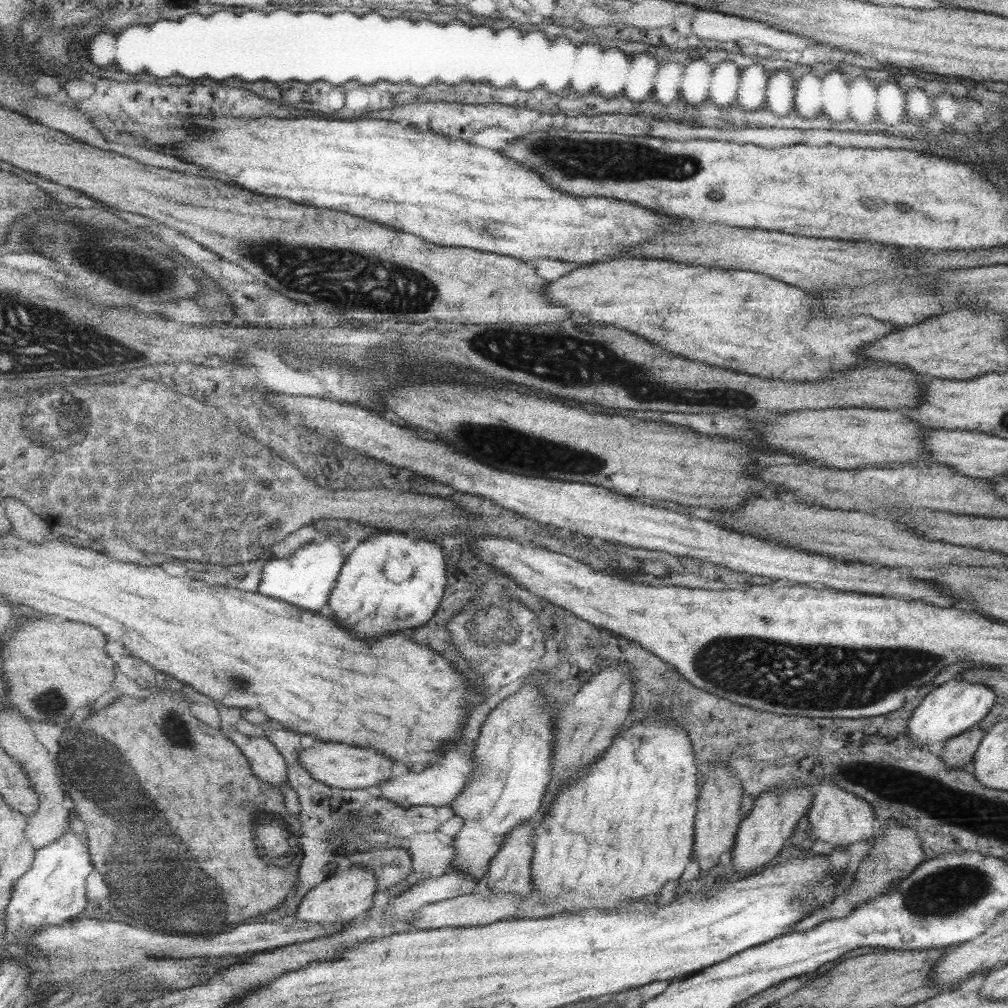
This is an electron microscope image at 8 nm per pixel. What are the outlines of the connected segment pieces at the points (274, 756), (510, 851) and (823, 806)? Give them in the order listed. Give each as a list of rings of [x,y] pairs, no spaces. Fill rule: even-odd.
[[[249,736],[242,750],[259,778],[277,787],[289,784],[287,761],[266,736]]]
[[[528,821],[508,834],[499,854],[490,863],[489,890],[495,894],[515,893],[531,897],[535,852],[535,822]]]
[[[823,780],[821,784],[815,786],[810,807],[806,812],[807,828],[812,834],[813,839],[819,842],[829,842],[834,846],[833,851],[844,848],[853,842],[863,842],[874,836],[874,814],[873,809],[869,806],[869,802],[865,802],[862,798],[841,790],[840,786]]]

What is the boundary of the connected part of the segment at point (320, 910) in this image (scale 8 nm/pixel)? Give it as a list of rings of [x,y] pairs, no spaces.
[[[352,865],[348,870],[334,869],[329,878],[306,894],[296,912],[295,920],[318,923],[346,923],[372,911],[377,878],[363,865]]]

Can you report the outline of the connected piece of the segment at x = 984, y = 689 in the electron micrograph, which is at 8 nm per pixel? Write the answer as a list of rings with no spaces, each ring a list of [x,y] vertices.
[[[959,678],[948,680],[934,689],[929,689],[919,698],[913,714],[909,717],[909,722],[906,722],[909,740],[917,745],[925,745],[957,736],[982,720],[993,706],[995,697],[988,686],[978,682],[965,682]]]

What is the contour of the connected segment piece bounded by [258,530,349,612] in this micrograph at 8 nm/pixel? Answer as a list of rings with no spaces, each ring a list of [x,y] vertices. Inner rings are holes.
[[[332,530],[326,533],[323,542],[304,544],[289,558],[272,556],[266,560],[258,586],[258,592],[283,602],[300,606],[305,610],[318,612],[328,605],[332,590],[337,586],[346,558],[343,544],[349,539],[347,535],[334,535]]]

